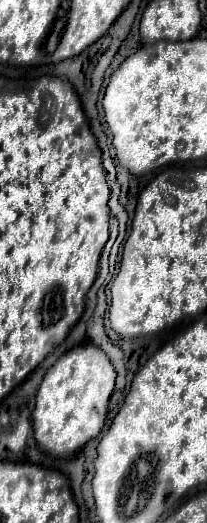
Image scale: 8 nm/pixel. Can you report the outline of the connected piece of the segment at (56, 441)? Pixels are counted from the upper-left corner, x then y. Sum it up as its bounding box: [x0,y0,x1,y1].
[34,344,116,458]

